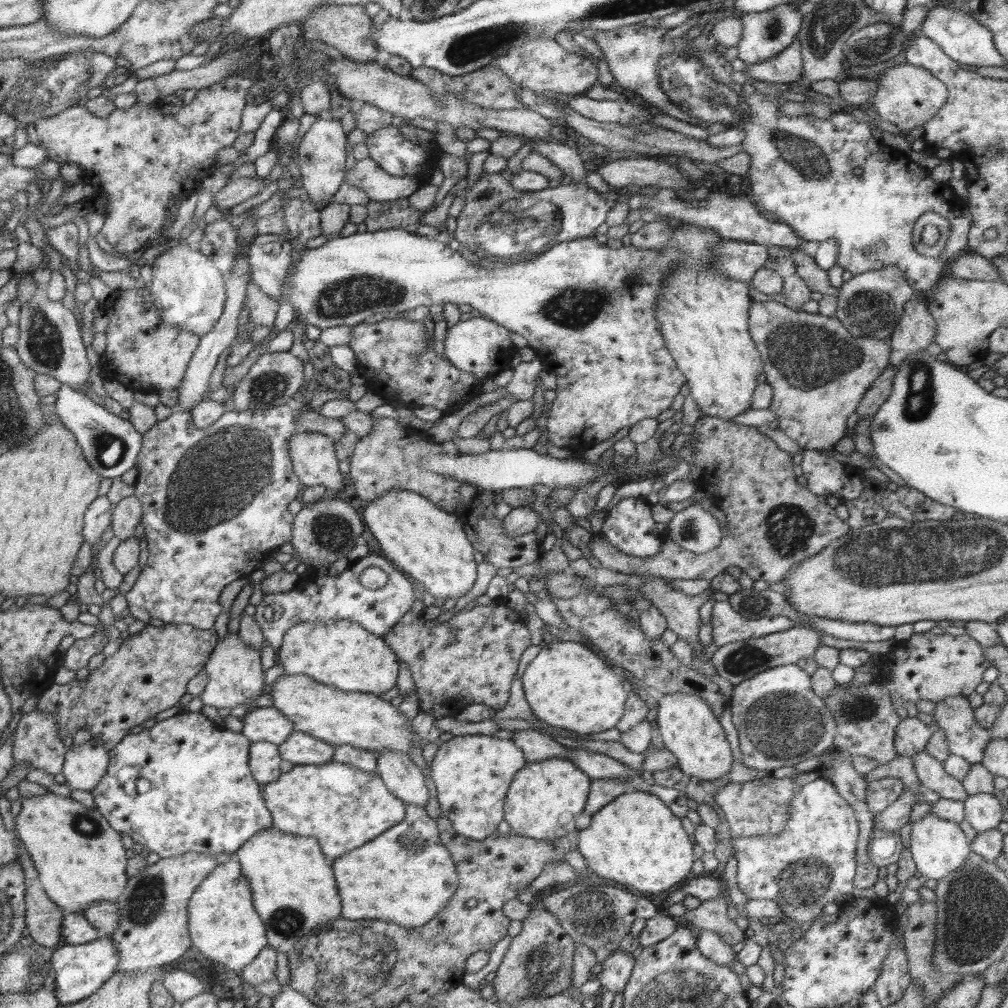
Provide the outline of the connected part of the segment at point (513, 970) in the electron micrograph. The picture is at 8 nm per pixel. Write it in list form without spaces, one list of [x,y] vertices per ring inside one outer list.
[[[542,904],[533,906],[530,914],[522,921],[521,932],[517,936],[512,937],[512,942],[496,970],[493,981],[496,1000],[510,1003],[513,1006],[520,999],[527,996],[549,997],[564,993],[565,996],[569,997],[572,992],[578,991],[578,988],[571,982],[575,945],[575,942],[561,927],[557,916],[546,910]]]

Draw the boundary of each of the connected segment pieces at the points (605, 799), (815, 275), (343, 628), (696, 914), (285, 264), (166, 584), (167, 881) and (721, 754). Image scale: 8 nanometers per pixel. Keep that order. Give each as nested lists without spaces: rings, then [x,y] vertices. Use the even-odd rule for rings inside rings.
[[[592,779],[583,812],[588,814],[588,816],[595,815],[600,808],[611,803],[617,796],[632,792],[633,790],[633,787],[623,780]]]
[[[797,248],[792,249],[792,252],[794,253],[795,273],[802,277],[811,292],[838,297],[838,289],[831,286],[828,273],[816,264],[814,257],[806,255],[804,251],[797,250]]]
[[[350,620],[296,624],[284,634],[284,642],[276,654],[286,673],[310,676],[338,691],[381,696],[397,686],[399,661],[394,651],[382,638]]]
[[[724,895],[715,897],[712,900],[702,901],[702,904],[694,910],[687,910],[682,915],[682,920],[694,930],[704,929],[715,932],[729,945],[744,940],[744,931],[727,915],[731,905],[728,898]]]
[[[264,234],[257,235],[250,242],[240,243],[245,244],[243,251],[247,254],[247,259],[249,260],[249,276],[252,285],[257,287],[259,291],[266,293],[272,301],[277,303],[276,299],[282,293],[282,285],[284,285],[284,279],[286,279],[291,266],[293,249],[291,241],[278,236],[278,234]]]
[[[294,403],[255,411],[234,411],[230,408],[224,411],[224,414],[214,422],[214,425],[198,429],[195,428],[193,418],[188,411],[174,409],[174,412],[168,418],[157,420],[154,427],[144,434],[135,464],[138,474],[134,483],[134,495],[141,502],[141,509],[143,510],[141,523],[147,536],[149,557],[135,584],[131,590],[126,592],[125,597],[128,607],[140,606],[140,608],[144,608],[144,610],[149,612],[152,619],[161,620],[165,624],[190,624],[199,630],[213,629],[216,617],[223,612],[222,605],[218,601],[223,588],[227,584],[234,582],[234,580],[249,576],[279,546],[282,546],[285,542],[291,542],[295,515],[288,511],[288,504],[296,499],[301,482],[293,471],[292,459],[289,455],[289,439],[294,438],[294,434],[300,433],[295,420],[301,412],[301,405],[295,405]]]
[[[186,852],[182,856],[161,858],[152,865],[144,867],[134,875],[124,887],[117,907],[120,909],[120,920],[117,929],[110,934],[114,946],[119,952],[119,963],[115,972],[148,972],[158,970],[172,960],[180,958],[190,948],[191,938],[188,932],[188,904],[194,896],[196,887],[218,866],[214,855],[207,852]]]
[[[686,693],[664,695],[657,703],[660,738],[677,759],[682,773],[699,783],[725,778],[730,773],[733,755],[724,729],[710,705],[700,697]]]

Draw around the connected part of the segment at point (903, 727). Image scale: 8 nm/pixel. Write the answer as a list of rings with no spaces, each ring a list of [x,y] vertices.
[[[917,717],[902,719],[895,730],[894,746],[898,755],[916,756],[925,750],[934,727],[926,725]]]

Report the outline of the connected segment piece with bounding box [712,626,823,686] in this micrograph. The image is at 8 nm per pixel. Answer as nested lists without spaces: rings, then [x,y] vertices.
[[[794,626],[786,631],[774,632],[767,636],[750,638],[750,640],[738,640],[738,642],[718,647],[718,650],[712,655],[712,665],[714,665],[721,682],[728,680],[734,686],[743,680],[757,676],[760,672],[766,672],[770,668],[788,664],[796,665],[800,659],[812,658],[816,654],[818,646],[822,646],[822,644],[820,632]]]

